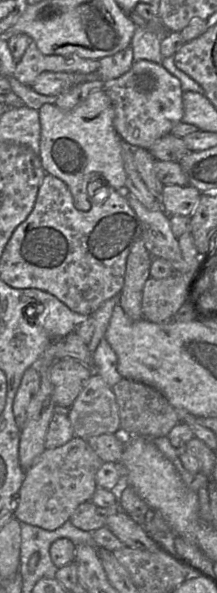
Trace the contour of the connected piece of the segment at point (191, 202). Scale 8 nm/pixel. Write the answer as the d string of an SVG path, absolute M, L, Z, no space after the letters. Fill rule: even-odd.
M164 185L162 208L169 216L191 216L198 205L200 196L201 192L191 185Z

